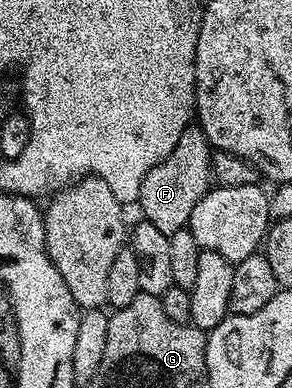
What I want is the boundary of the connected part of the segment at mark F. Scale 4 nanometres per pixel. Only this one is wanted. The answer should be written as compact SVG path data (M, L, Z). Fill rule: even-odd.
M189 127L181 131L181 139L177 139L177 147L169 151L167 158L141 179L141 191L137 208L140 209L142 220L153 223L157 231L168 235L179 229L190 226L193 207L201 203L213 185L213 146L207 141L207 136L198 127Z

